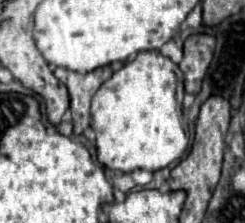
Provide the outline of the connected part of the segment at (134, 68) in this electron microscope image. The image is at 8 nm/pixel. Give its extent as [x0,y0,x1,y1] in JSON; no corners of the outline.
[90,50,188,172]

